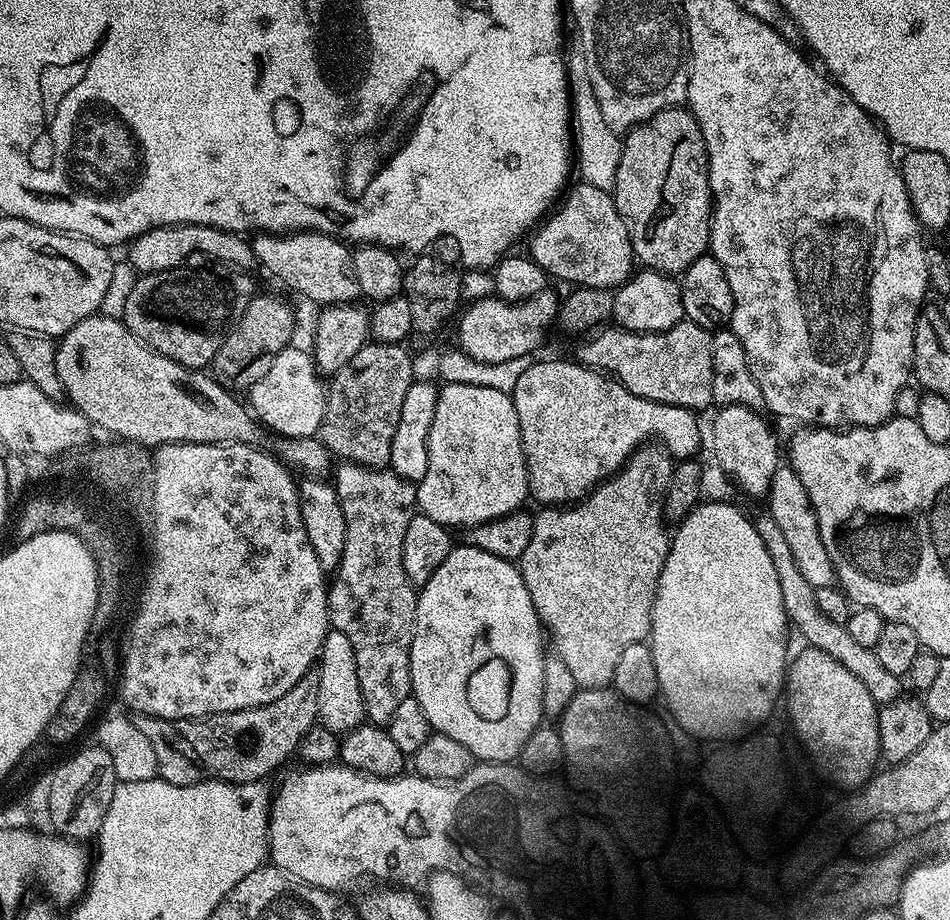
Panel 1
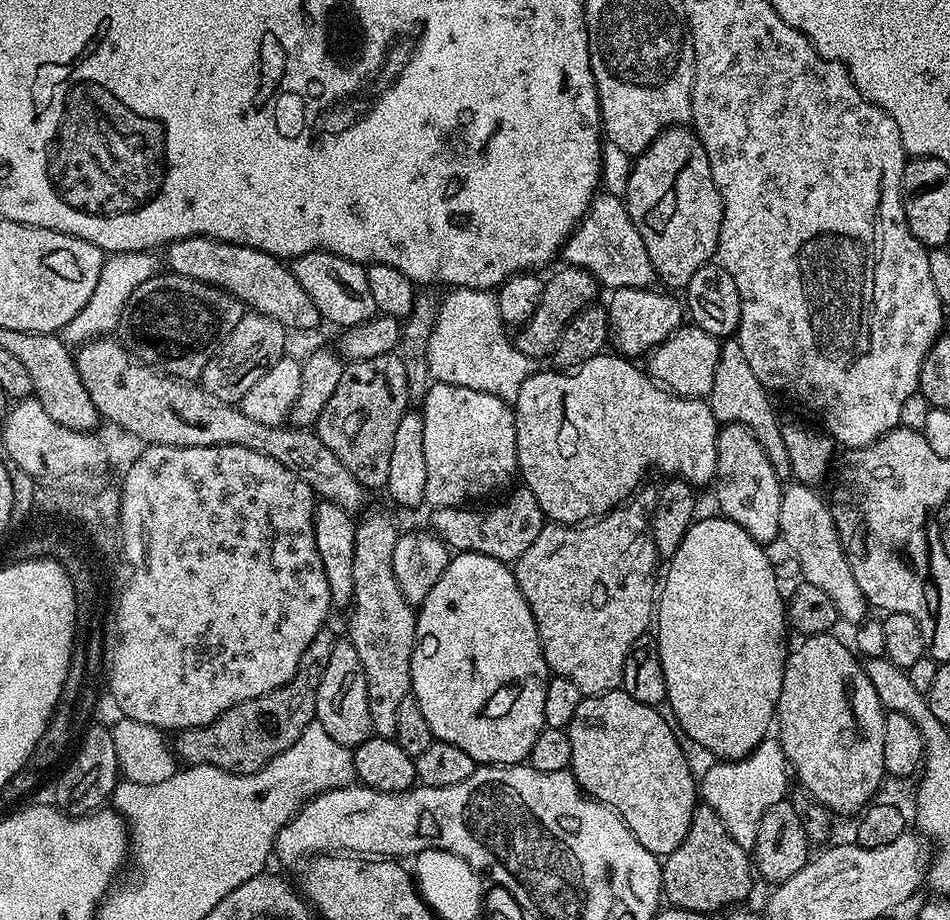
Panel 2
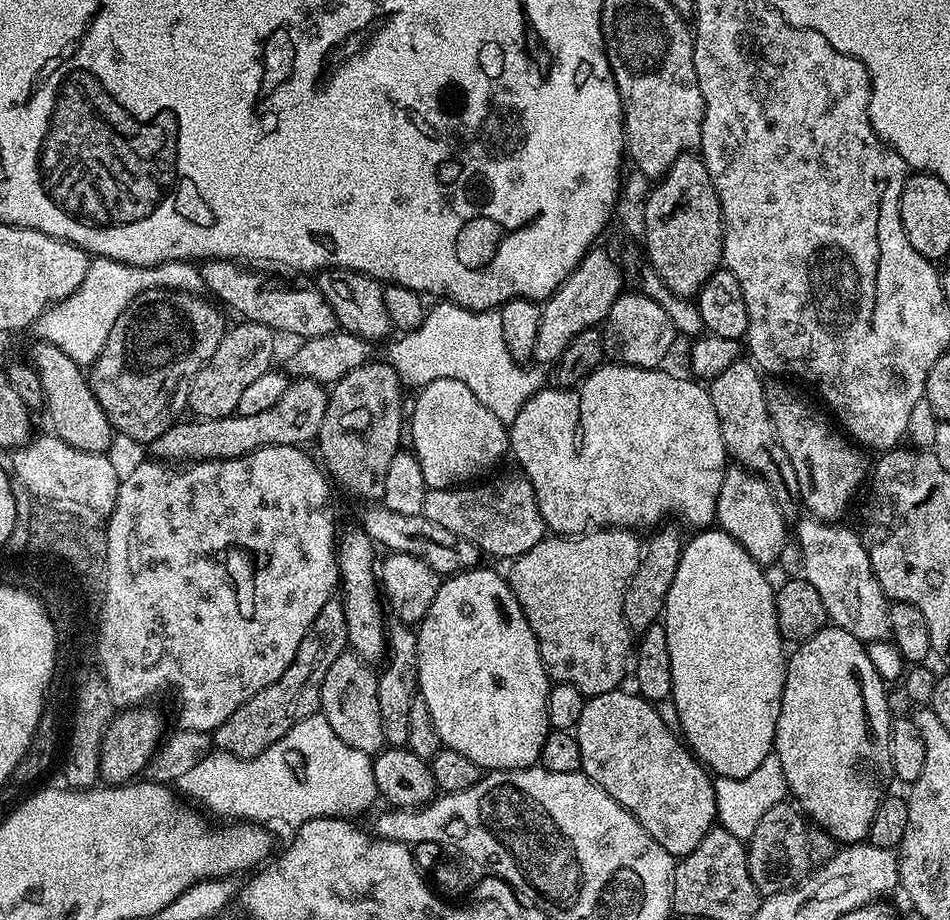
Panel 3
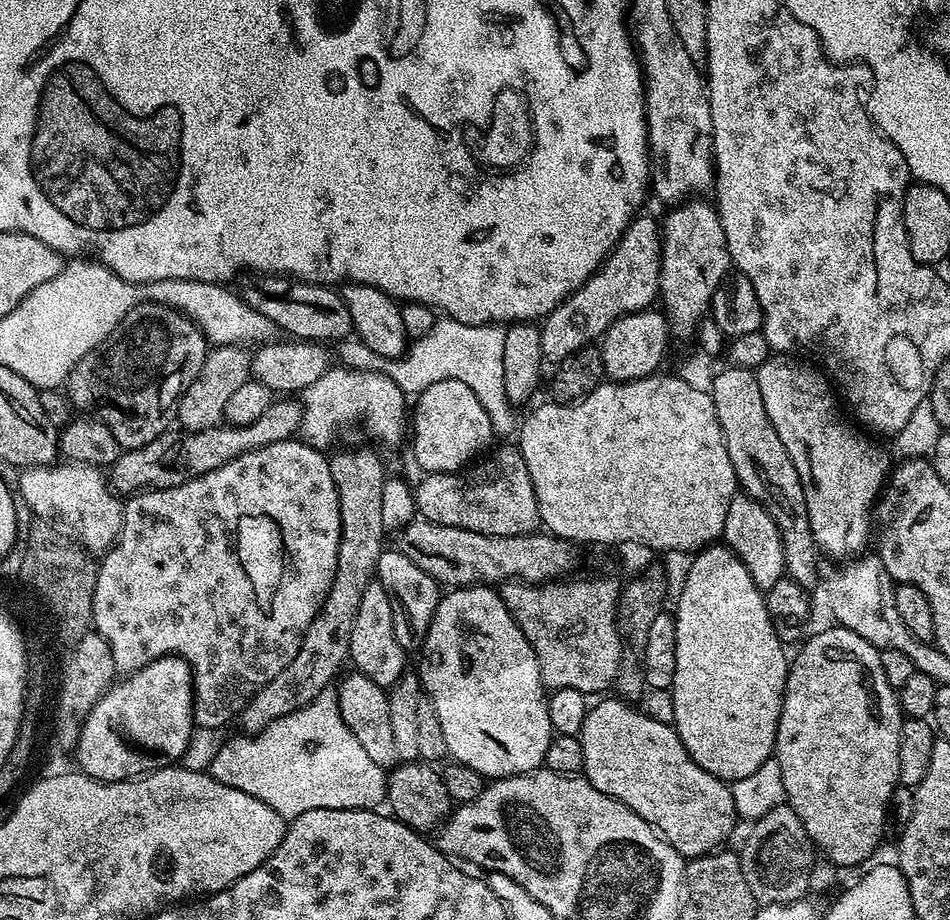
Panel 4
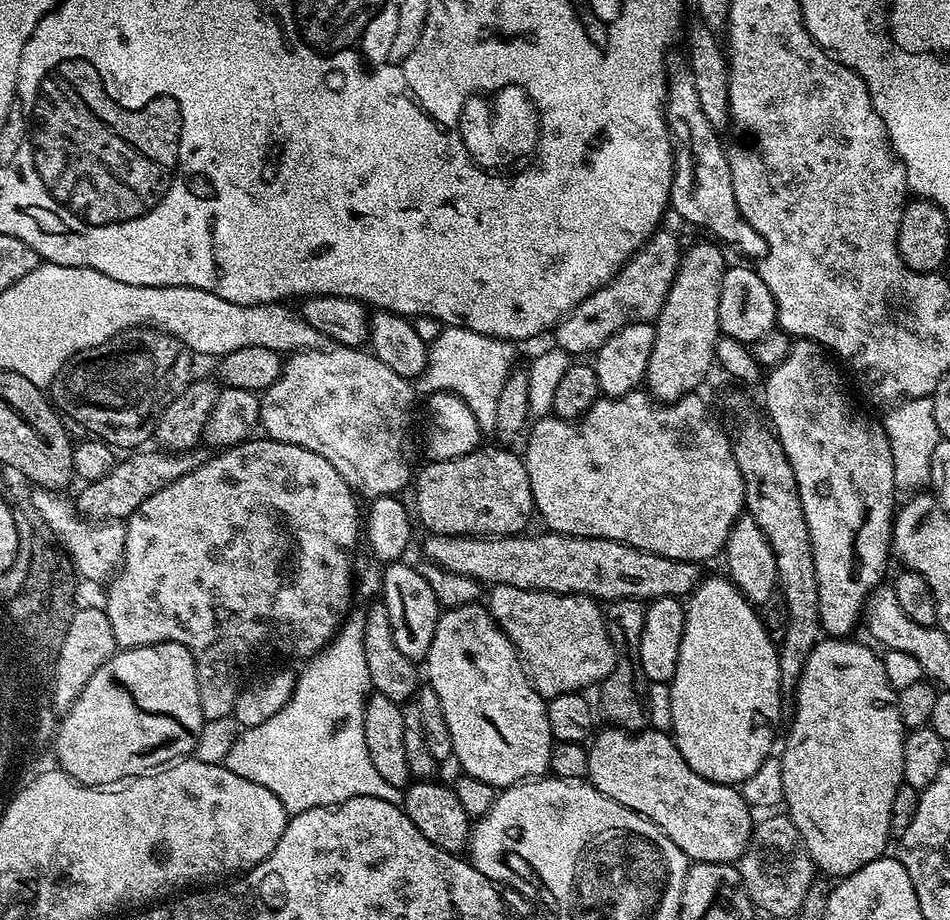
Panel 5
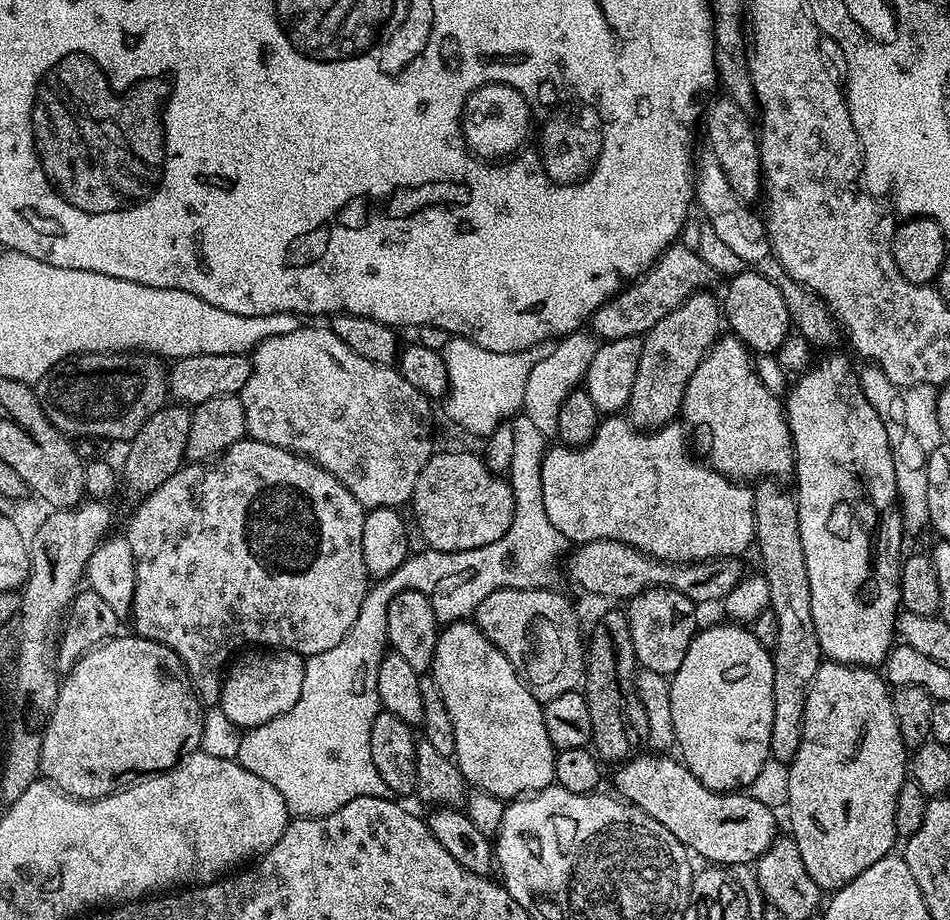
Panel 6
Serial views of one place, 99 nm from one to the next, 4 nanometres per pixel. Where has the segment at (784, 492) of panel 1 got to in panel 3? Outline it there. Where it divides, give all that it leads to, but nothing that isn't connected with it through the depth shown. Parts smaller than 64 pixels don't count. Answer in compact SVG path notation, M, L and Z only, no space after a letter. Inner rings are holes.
M801 519L795 525L794 540L800 543L800 560L804 563L803 579L808 580L814 590L818 590L828 611L829 621L835 627L854 634L854 638L861 642L889 639L890 601L880 591L880 583L872 572L861 533L843 528L840 522L807 519Z

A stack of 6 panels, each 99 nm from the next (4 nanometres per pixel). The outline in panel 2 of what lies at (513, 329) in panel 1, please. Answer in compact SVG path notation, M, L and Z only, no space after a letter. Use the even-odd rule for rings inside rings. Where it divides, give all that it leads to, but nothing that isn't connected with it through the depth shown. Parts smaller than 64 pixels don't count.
M564 266L561 272L556 272L552 277L544 280L544 289L538 302L538 310L519 329L520 333L515 333L514 343L522 354L537 358L551 357L552 351L560 340L560 335L566 330L566 326L571 322L582 309L589 307L596 296L598 283L586 269Z

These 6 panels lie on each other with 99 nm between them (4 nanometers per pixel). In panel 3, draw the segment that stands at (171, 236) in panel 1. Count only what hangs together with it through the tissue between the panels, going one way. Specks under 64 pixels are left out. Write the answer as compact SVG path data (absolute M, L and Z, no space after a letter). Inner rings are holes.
M205 260L199 265L205 289L209 293L212 291L213 297L220 296L219 303L225 309L233 308L240 315L237 317L253 320L280 334L289 332L290 335L300 336L296 338L304 340L337 331L334 310L330 310L330 302L326 302L315 283L283 284L272 276L263 276L262 273L251 272L248 268L251 267L241 266L235 260Z

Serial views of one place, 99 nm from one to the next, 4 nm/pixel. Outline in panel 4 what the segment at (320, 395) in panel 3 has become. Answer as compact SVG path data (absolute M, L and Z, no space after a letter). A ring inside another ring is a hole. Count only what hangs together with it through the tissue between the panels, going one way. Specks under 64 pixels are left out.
M276 398L262 413L262 418L257 418L255 422L241 428L237 424L221 422L213 428L197 432L187 430L163 432L161 436L154 438L154 442L146 442L146 446L121 451L120 457L110 466L110 483L120 494L182 486L210 470L226 466L226 462L234 462L234 458L250 450L258 450L262 446L274 446L274 442L293 439L300 431L303 409L299 399Z

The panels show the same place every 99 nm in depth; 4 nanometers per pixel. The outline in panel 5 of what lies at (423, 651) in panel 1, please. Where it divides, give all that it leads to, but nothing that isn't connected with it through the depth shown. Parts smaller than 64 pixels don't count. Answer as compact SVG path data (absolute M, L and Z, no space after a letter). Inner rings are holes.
M473 602L471 604L458 604L455 608L444 608L438 618L438 626L434 630L434 642L430 642L430 650L426 661L428 667L428 676L426 672L427 683L438 694L438 702L442 702L442 714L446 714L446 726L450 726L450 738L452 739L452 755L455 763L460 763L463 775L482 778L482 782L490 782L497 790L511 788L512 785L521 782L527 782L533 778L540 778L548 772L548 763L552 753L552 731L548 721L548 706L545 697L539 696L532 681L529 680L524 661L516 653L516 648L506 638L506 634L494 622L492 615L488 613L487 607L483 603Z

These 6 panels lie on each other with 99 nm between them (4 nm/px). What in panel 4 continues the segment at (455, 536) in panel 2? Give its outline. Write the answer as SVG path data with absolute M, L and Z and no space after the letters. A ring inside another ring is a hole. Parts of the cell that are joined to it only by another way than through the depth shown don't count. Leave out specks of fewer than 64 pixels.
M519 447L500 448L492 460L458 472L429 472L414 488L416 511L430 522L491 536L531 536L541 527L534 482Z

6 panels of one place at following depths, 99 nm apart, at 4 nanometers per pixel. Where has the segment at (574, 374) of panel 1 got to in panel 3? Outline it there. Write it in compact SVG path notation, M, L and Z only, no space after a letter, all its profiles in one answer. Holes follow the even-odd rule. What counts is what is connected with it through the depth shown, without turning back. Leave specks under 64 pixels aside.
M605 362L595 368L579 385L578 391L555 386L545 386L538 394L534 394L518 410L518 418L510 426L510 452L516 455L520 463L519 471L528 477L538 502L538 510L542 514L545 525L553 533L561 536L579 536L593 530L606 528L622 528L625 530L651 529L659 525L663 516L673 512L681 525L689 524L692 530L704 530L715 521L718 506L718 490L722 490L724 471L730 466L730 457L724 447L722 430L718 426L718 410L714 410L712 393L703 383L689 378L687 375L675 376L672 372L664 372L655 368L635 368L615 362Z

